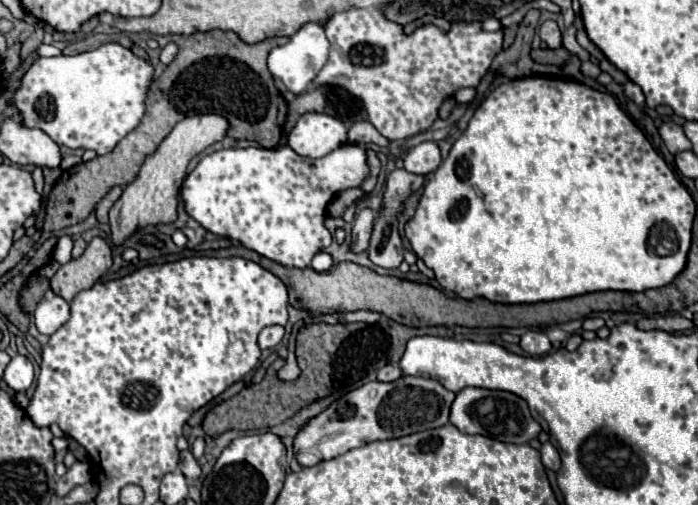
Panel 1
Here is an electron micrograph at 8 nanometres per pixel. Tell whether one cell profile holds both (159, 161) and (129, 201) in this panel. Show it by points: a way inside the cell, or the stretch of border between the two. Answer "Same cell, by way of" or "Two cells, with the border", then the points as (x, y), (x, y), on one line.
Same cell, by way of (148, 182)

